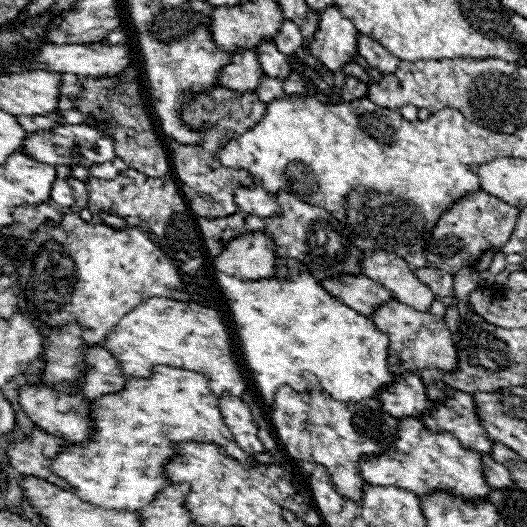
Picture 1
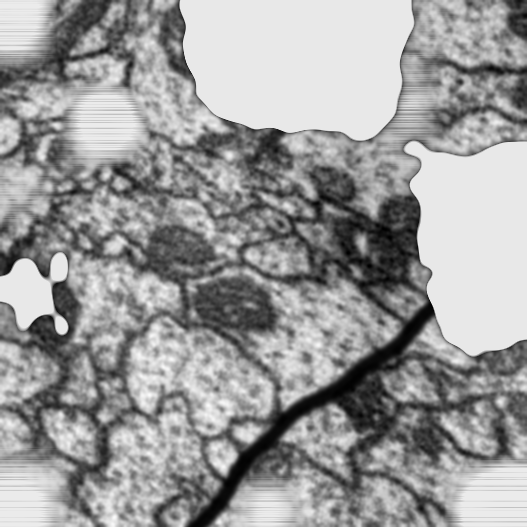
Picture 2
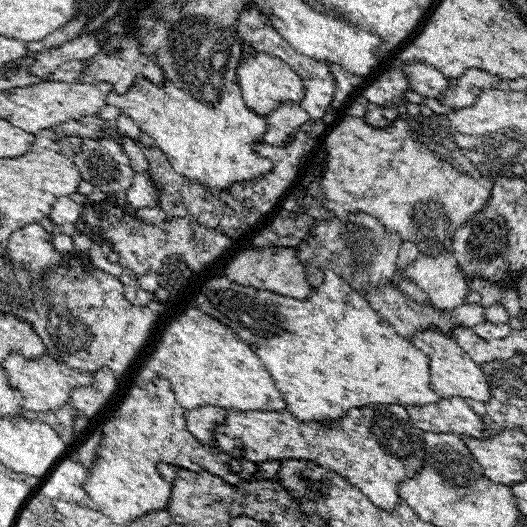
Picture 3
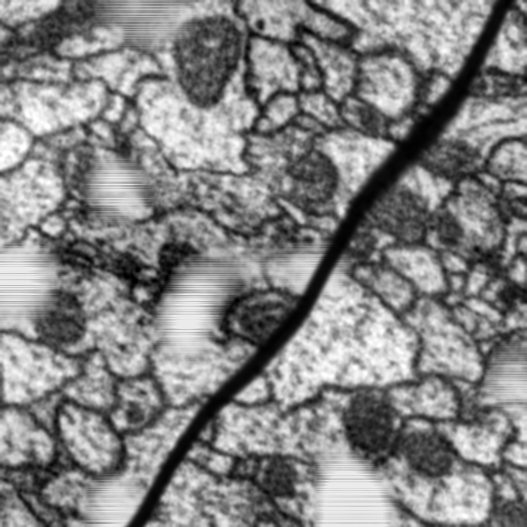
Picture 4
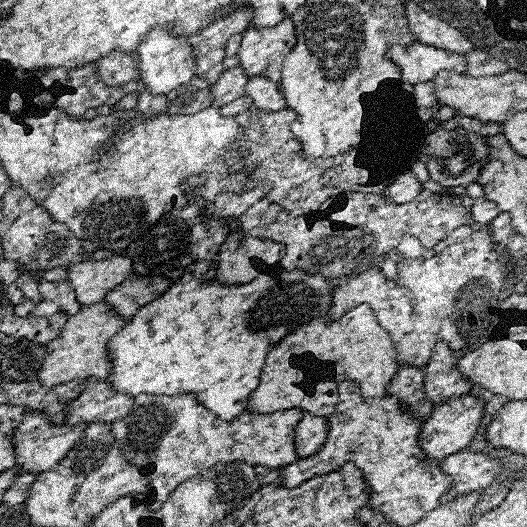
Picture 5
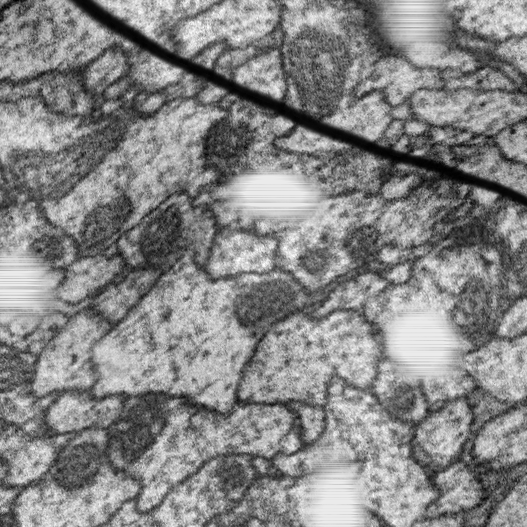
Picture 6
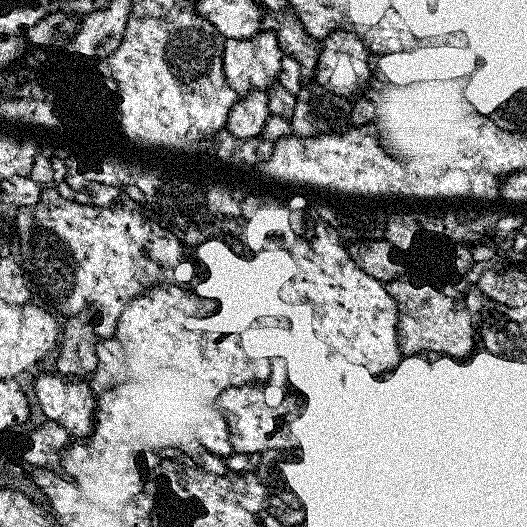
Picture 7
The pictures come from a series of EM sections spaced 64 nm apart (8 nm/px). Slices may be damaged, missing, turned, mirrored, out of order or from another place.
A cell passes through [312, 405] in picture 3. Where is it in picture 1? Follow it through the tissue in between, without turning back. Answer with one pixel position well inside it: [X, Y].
[278, 334]

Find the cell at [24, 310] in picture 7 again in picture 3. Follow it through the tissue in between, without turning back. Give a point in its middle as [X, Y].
[47, 383]

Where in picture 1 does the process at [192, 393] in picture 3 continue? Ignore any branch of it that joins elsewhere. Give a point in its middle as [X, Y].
[180, 334]

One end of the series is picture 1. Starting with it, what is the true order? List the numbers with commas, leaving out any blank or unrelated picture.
1, 7, 2, 5, 4, 6, 3

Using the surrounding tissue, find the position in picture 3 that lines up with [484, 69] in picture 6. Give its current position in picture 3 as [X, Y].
[27, 66]

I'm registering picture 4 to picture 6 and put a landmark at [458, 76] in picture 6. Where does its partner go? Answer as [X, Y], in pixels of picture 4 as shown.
[69, 66]

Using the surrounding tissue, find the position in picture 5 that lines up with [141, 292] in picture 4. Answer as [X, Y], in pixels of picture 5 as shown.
[396, 279]

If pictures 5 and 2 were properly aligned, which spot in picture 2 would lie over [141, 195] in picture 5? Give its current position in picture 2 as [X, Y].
[394, 201]

